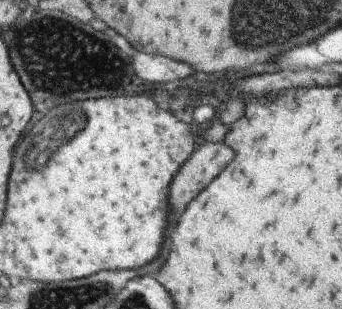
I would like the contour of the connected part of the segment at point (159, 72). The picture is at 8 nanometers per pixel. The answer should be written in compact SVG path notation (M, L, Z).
M140 53L134 57L134 67L136 67L136 73L150 83L182 81L188 77L193 78L196 71L190 63L182 63L160 55L146 55L146 53Z

